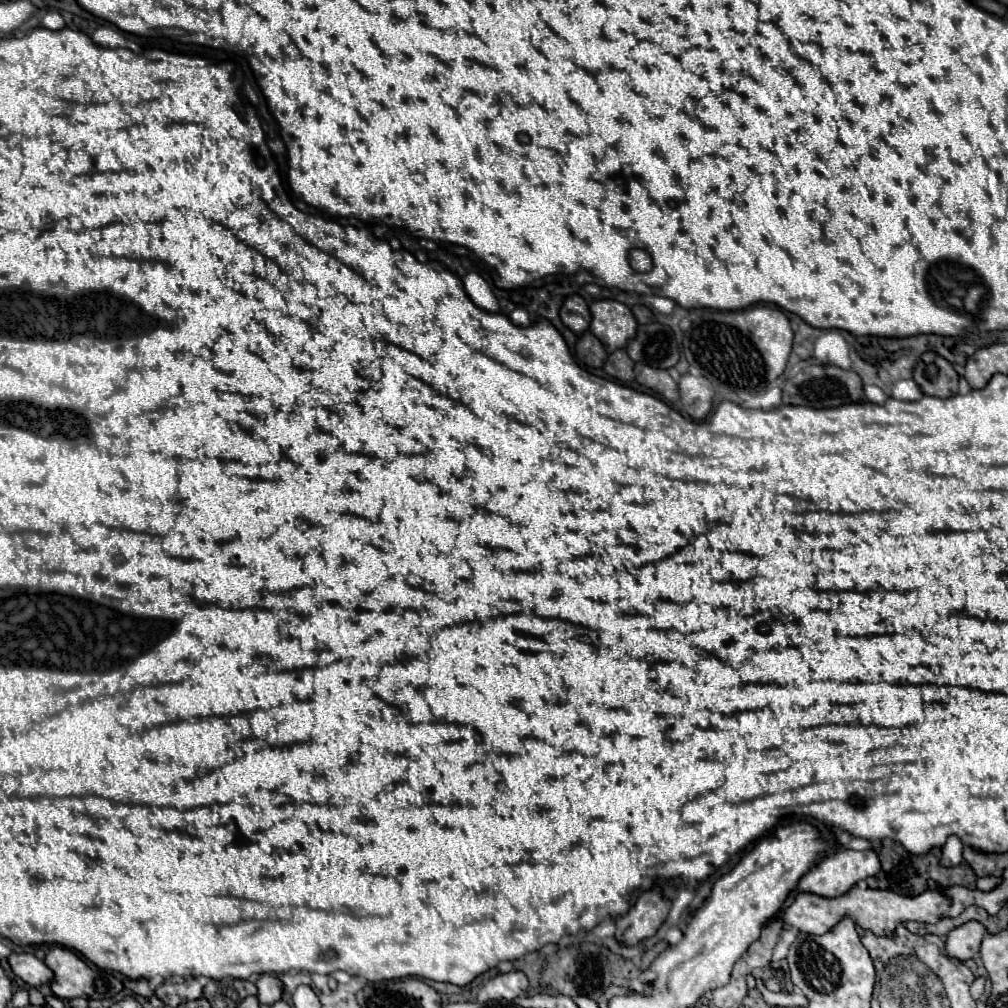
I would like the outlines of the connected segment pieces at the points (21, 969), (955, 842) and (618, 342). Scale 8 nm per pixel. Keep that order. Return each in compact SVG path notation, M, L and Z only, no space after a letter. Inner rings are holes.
M13 952L9 956L9 964L11 964L13 974L21 978L23 982L27 982L29 986L41 988L53 980L53 972L45 966L43 960L35 958L33 954L15 954Z
M951 836L945 846L943 846L943 856L941 856L941 866L959 866L963 862L963 844L957 836Z
M595 300L589 306L589 310L591 310L591 316L593 316L589 330L601 340L601 344L605 346L607 352L613 352L617 348L625 348L627 340L635 336L637 320L635 320L635 316L631 314L631 310L625 304L621 304L617 300Z

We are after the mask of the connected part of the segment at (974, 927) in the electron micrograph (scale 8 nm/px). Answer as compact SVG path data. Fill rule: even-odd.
M971 920L963 926L953 928L947 936L945 936L945 948L947 954L955 960L969 960L975 958L975 954L981 948L981 938L985 934L985 926Z

